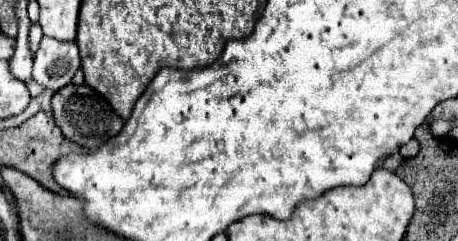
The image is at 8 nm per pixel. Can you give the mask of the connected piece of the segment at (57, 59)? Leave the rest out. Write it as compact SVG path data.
M43 37L39 51L35 53L33 79L45 89L59 91L69 85L79 69L79 49L75 43L63 43Z

